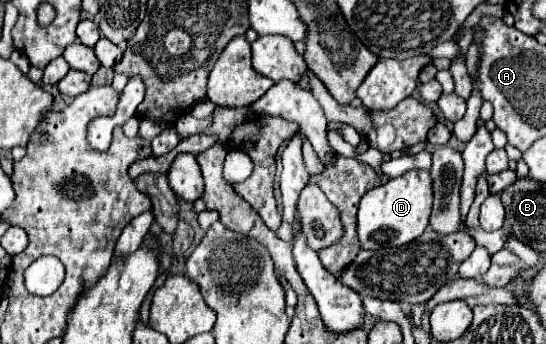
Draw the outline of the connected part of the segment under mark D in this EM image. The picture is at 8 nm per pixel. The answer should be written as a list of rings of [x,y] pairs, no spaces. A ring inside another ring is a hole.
[[[411,170],[403,176],[371,188],[359,202],[357,236],[363,250],[395,248],[413,242],[427,228],[431,214],[431,178],[429,170]]]

